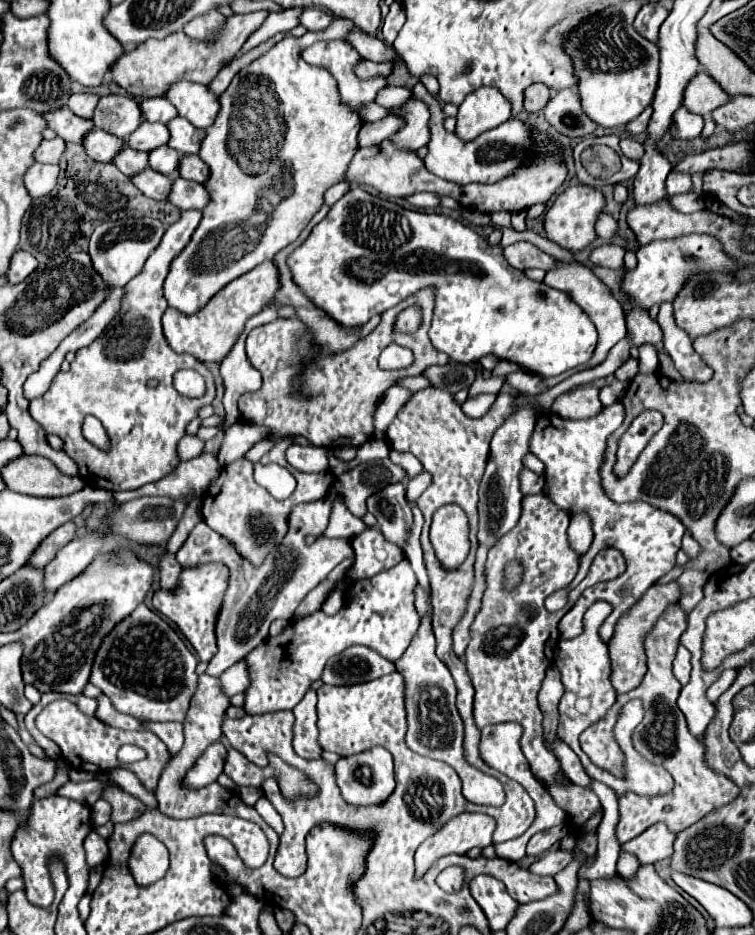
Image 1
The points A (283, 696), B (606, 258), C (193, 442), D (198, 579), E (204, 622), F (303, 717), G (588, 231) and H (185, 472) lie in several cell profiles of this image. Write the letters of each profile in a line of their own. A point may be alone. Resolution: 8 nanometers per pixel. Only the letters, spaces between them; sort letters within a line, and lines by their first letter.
A
B
C
D E
F
G
H

